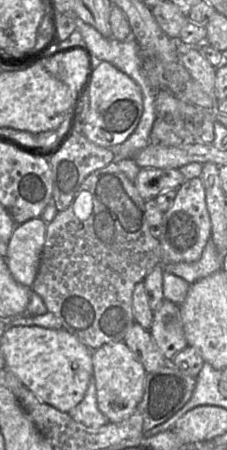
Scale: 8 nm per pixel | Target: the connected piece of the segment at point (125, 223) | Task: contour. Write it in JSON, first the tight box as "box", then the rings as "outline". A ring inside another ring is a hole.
{"box":[31,162,163,350],"outline":[[[112,162],[106,167],[98,169],[88,175],[83,181],[80,191],[73,203],[65,210],[60,211],[54,219],[47,223],[46,237],[40,259],[36,278],[31,286],[32,292],[37,294],[44,302],[47,312],[53,314],[60,320],[63,329],[75,335],[90,350],[95,350],[108,343],[123,341],[126,333],[135,323],[132,309],[132,295],[135,286],[157,266],[163,266],[162,248],[159,240],[151,232],[152,228],[145,221],[145,202],[134,185],[119,169],[116,163]]]}

